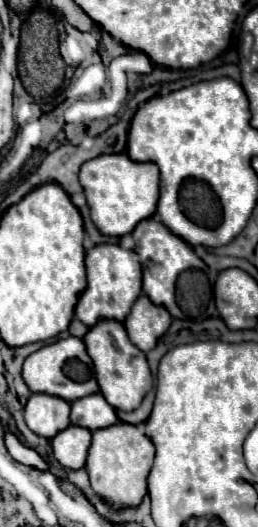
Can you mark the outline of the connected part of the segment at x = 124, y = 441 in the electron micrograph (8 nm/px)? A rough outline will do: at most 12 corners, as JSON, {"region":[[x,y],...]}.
{"region":[[141,426],[93,432],[87,474],[117,510],[147,494],[155,446]]}

